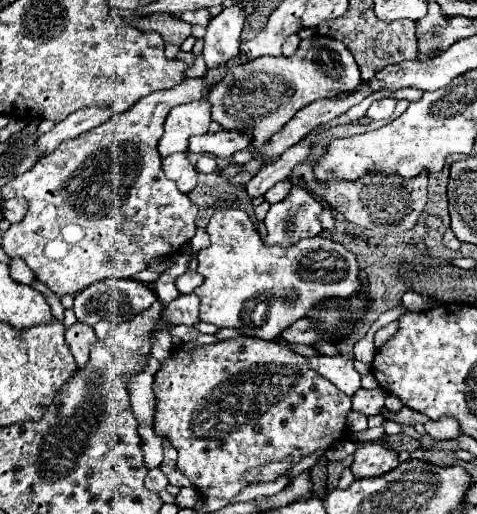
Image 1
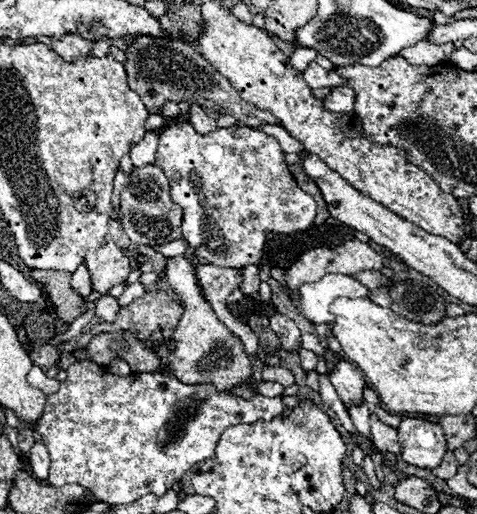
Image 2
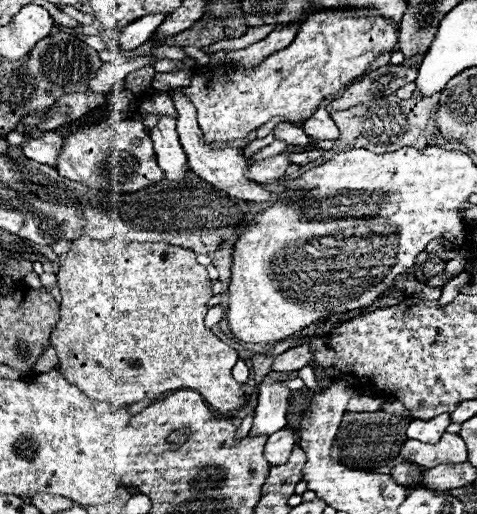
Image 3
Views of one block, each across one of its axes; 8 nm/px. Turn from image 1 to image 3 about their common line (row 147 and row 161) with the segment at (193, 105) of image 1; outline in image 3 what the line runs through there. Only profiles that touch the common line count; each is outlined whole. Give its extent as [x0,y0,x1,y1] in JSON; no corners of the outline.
[148,116,190,180]

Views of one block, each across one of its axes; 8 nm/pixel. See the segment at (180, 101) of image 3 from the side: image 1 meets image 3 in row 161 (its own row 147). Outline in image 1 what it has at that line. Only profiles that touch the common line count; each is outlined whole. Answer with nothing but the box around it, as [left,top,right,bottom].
[188,130,250,158]

